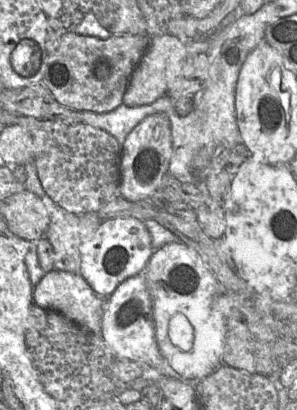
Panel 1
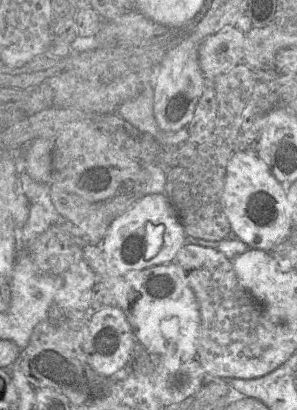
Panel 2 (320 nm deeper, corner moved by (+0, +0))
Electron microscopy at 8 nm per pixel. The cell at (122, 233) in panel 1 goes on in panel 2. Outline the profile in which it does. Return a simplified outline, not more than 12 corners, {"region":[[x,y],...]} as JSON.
{"region":[[165,193],[143,195],[102,240],[120,272],[175,261],[186,233]]}

